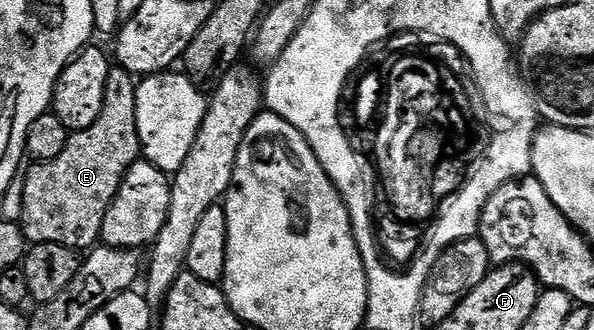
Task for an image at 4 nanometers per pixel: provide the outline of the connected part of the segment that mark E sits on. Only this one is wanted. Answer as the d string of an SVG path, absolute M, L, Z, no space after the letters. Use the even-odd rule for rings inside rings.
M111 66L108 73L108 85L104 89L104 109L92 125L83 131L75 131L70 136L68 145L64 145L64 153L47 163L34 163L26 171L24 181L24 213L20 226L26 234L27 244L51 243L64 245L79 253L93 248L102 238L104 213L112 205L128 169L139 162L142 150L138 136L136 117L137 87L135 76L128 74L120 66Z

